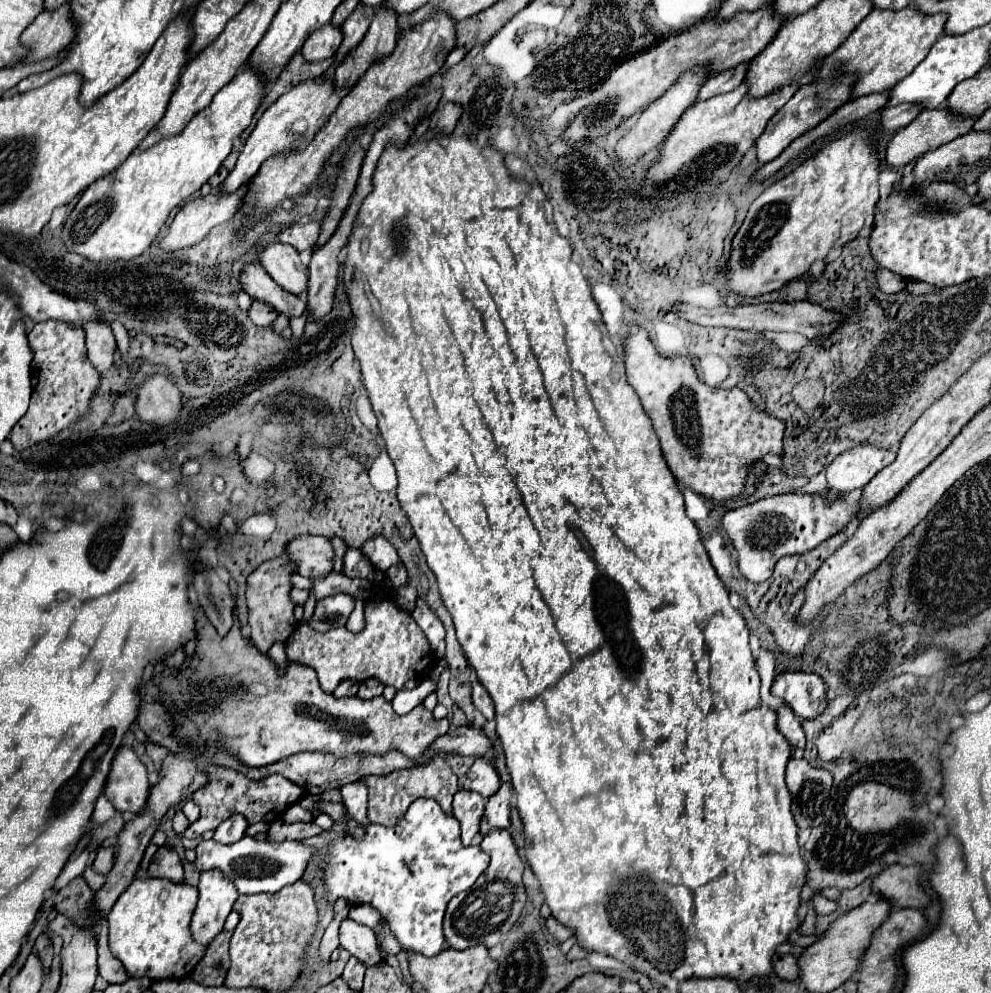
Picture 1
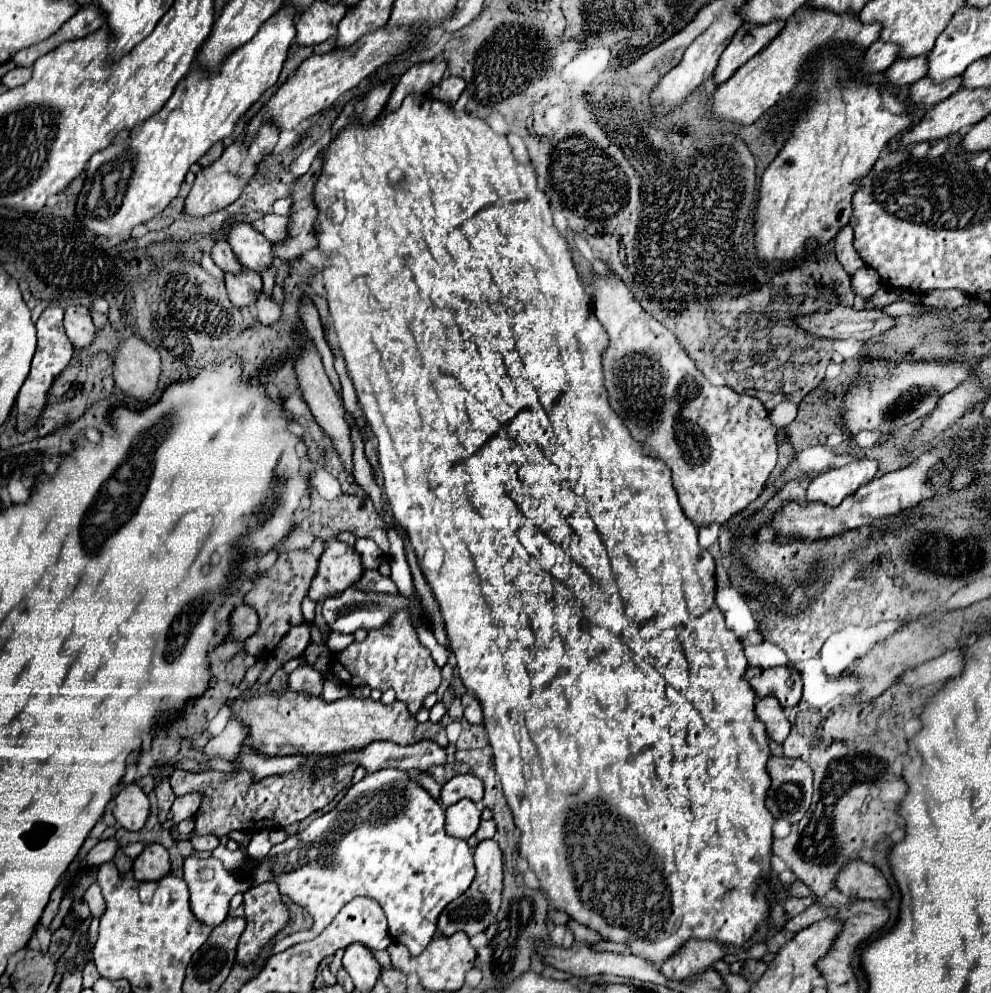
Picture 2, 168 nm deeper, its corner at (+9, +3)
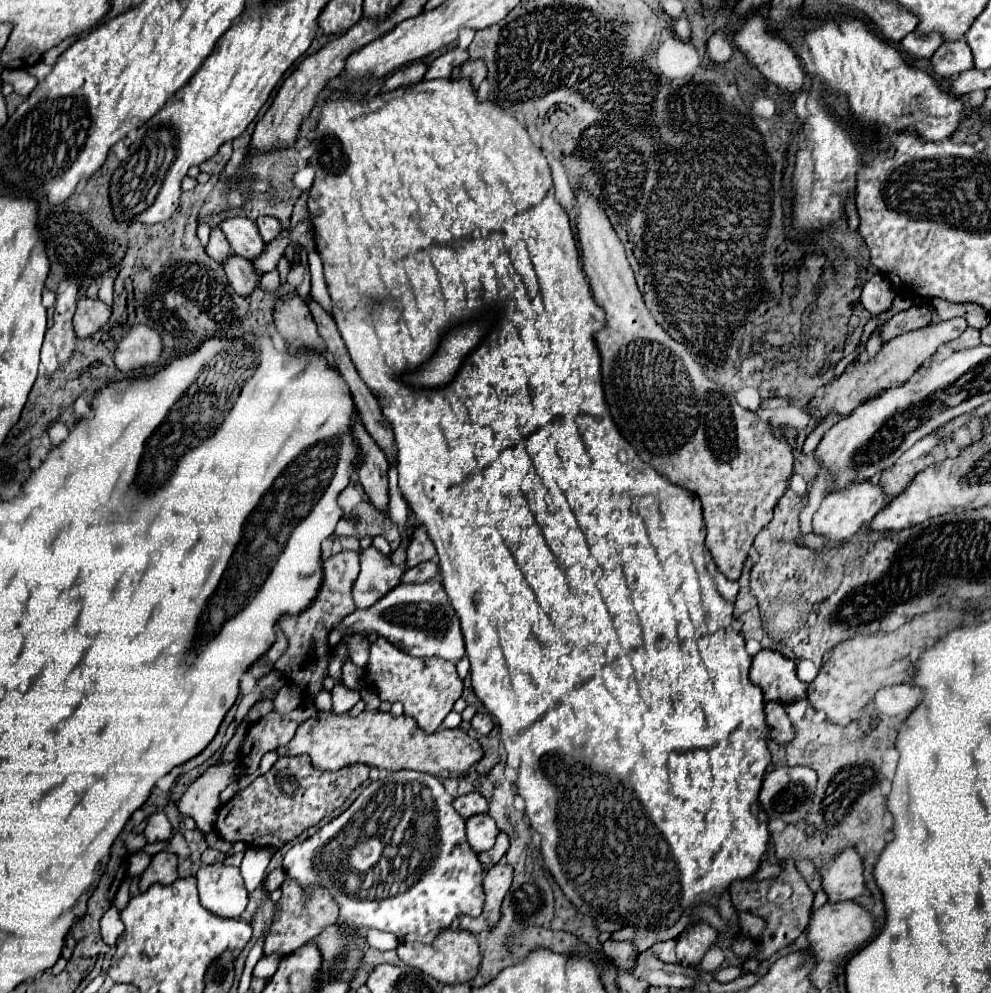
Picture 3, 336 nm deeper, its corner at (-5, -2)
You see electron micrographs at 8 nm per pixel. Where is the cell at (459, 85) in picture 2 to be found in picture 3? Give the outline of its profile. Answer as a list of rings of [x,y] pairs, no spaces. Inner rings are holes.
[[[467,61],[461,67],[461,79],[469,79],[473,89],[479,87],[479,83],[485,79],[485,75],[487,75],[487,67],[483,61]]]

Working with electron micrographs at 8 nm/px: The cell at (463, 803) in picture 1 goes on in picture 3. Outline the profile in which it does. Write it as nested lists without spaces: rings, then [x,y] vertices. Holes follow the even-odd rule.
[[[473,815],[467,819],[467,841],[475,853],[493,847],[499,829],[489,815]]]

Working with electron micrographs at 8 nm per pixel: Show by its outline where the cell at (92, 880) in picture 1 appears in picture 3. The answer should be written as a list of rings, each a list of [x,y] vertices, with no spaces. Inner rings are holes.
[[[111,907],[103,915],[103,919],[101,919],[101,935],[103,935],[103,941],[107,945],[113,945],[117,941],[117,937],[119,937],[121,931],[123,931],[123,923],[119,919],[119,911],[117,911],[117,907]]]

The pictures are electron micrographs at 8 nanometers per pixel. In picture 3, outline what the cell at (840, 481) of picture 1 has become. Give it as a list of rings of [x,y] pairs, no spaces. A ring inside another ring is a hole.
[[[853,481],[851,485],[839,489],[839,491],[831,491],[829,495],[823,497],[821,507],[817,509],[817,513],[813,515],[813,531],[821,533],[829,539],[849,539],[855,531],[859,531],[859,527],[867,521],[873,519],[873,515],[877,511],[881,511],[885,507],[885,503],[889,501],[885,489],[881,483],[875,481]]]

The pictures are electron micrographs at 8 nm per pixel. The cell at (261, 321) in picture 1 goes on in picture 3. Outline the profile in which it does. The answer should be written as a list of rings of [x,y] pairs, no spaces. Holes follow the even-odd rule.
[[[231,255],[231,259],[227,259],[227,263],[223,267],[229,277],[231,287],[241,297],[249,297],[257,289],[261,275],[255,273],[255,267],[251,263],[247,263],[247,259],[239,259],[237,255]]]

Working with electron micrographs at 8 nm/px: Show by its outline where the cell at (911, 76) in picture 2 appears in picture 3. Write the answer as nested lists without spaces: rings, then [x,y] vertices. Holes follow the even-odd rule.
[[[965,39],[943,43],[939,51],[933,53],[931,67],[941,79],[955,79],[963,69],[971,69],[971,49],[967,49]]]

